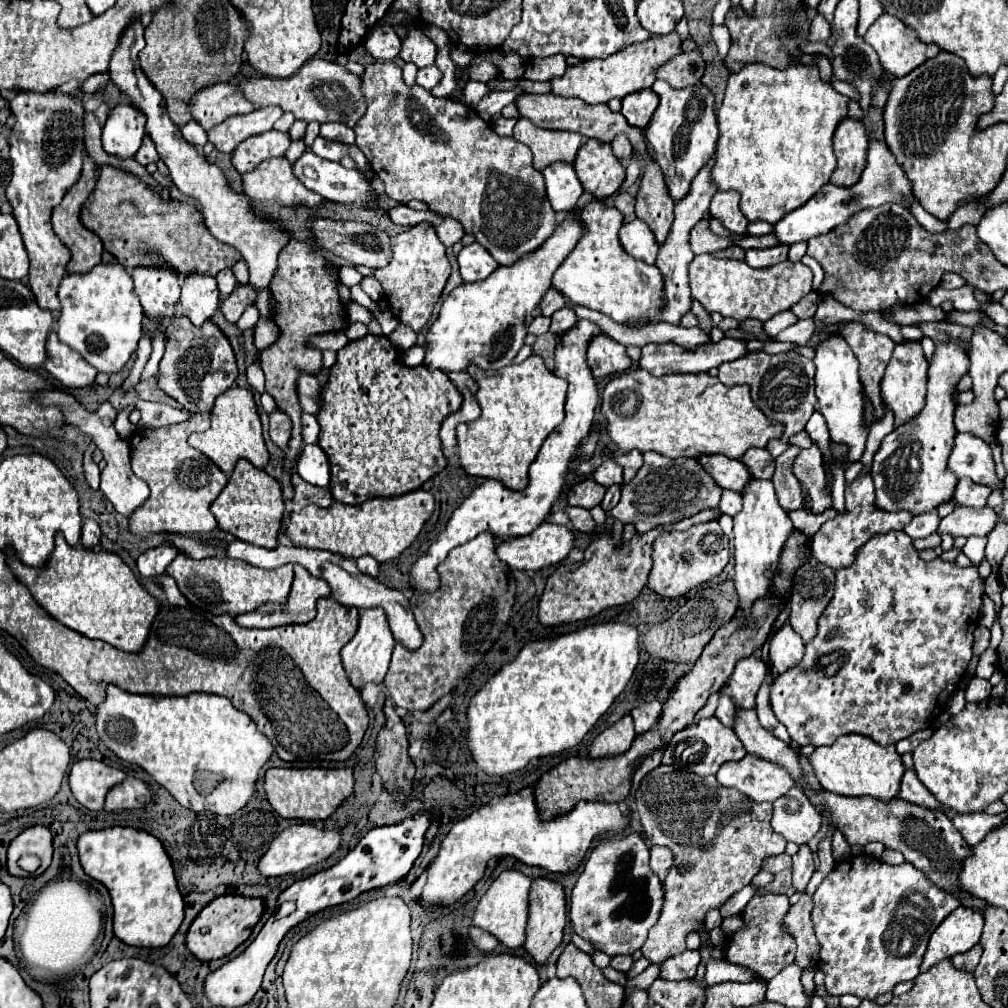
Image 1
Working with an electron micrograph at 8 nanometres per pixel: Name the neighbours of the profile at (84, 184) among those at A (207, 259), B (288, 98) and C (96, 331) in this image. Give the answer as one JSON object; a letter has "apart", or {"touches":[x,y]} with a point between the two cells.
{"A":{"touches":[89,229]},"B":"apart","C":{"touches":[84,272]}}

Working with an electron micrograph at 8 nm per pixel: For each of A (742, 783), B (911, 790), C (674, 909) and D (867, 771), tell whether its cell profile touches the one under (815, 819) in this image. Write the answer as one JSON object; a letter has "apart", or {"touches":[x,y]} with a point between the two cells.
{"A":{"touches":[784,794]},"B":"apart","C":{"touches":[773,828]},"D":"apart"}

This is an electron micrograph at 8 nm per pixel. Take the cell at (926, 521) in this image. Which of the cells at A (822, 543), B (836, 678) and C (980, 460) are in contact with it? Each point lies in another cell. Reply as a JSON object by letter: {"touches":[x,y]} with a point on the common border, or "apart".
{"A":{"touches":[909,523]},"B":{"touches":[908,534]},"C":"apart"}

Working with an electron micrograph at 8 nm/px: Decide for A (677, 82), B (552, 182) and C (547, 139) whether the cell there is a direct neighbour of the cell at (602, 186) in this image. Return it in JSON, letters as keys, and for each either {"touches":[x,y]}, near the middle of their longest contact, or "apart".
{"A":"apart","B":{"touches":[577,177]},"C":{"touches":[578,150]}}

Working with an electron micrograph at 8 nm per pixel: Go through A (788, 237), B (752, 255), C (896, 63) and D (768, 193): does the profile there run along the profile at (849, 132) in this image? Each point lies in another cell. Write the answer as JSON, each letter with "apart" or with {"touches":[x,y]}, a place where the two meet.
{"A":{"touches":[861,171]},"B":"apart","C":"apart","D":{"touches":[832,147]}}

